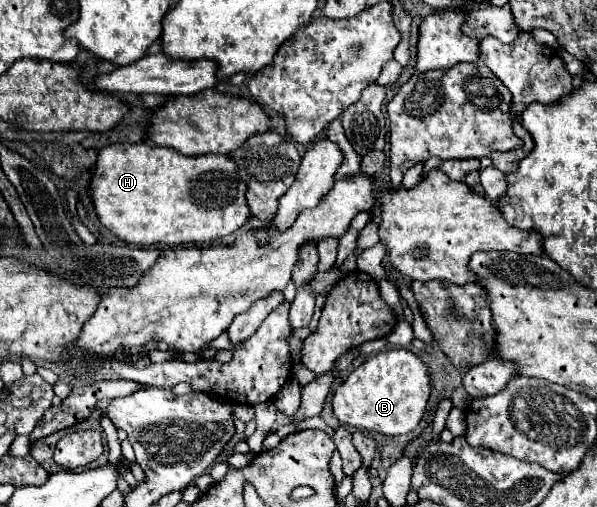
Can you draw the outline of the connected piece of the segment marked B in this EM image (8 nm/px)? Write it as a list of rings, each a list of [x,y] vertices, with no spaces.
[[[392,349],[368,357],[342,381],[332,397],[332,409],[338,421],[358,431],[404,435],[418,427],[432,393],[428,365],[408,349]]]

